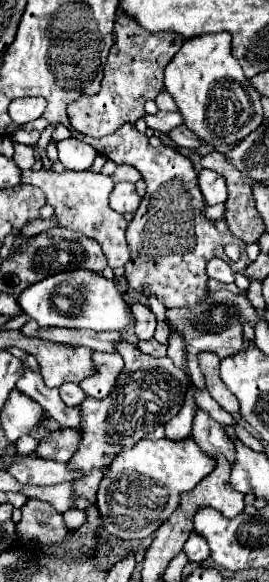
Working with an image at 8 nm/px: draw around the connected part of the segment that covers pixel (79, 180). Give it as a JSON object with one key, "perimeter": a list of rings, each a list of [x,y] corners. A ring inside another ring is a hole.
{"perimeter":[[[25,170],[22,172],[22,184],[37,185],[43,190],[47,203],[54,207],[58,227],[82,231],[84,235],[90,235],[96,241],[100,241],[102,251],[112,269],[126,265],[126,261],[130,259],[125,237],[128,222],[123,215],[116,213],[108,205],[108,195],[114,189],[114,181],[108,175],[92,171],[64,171],[62,175],[58,175],[52,170]]]}

